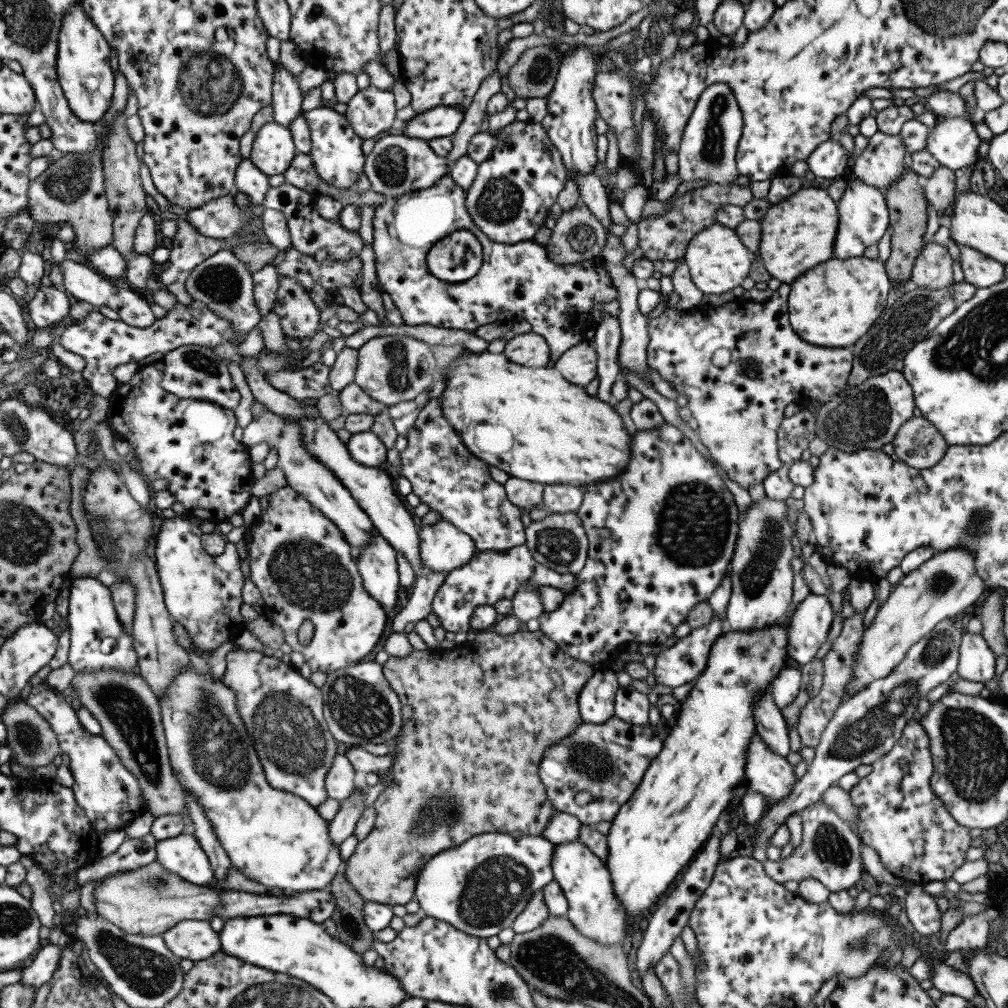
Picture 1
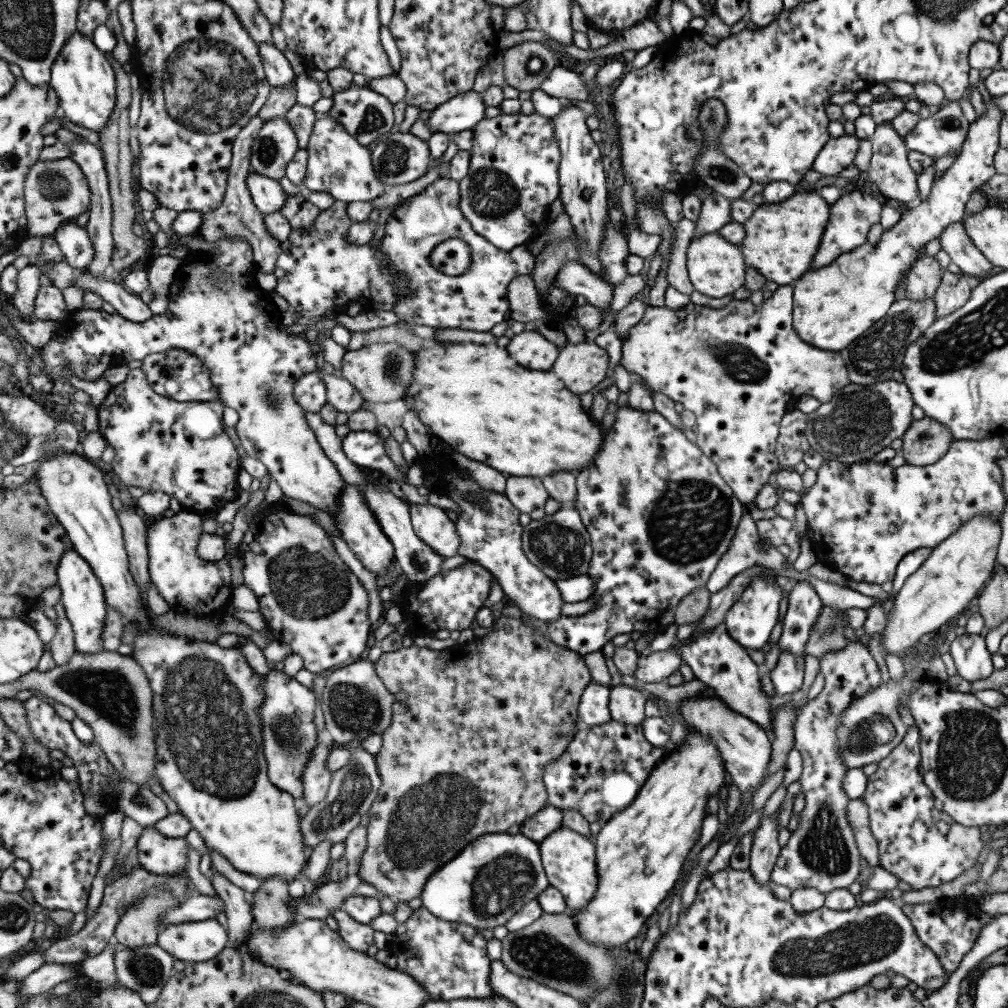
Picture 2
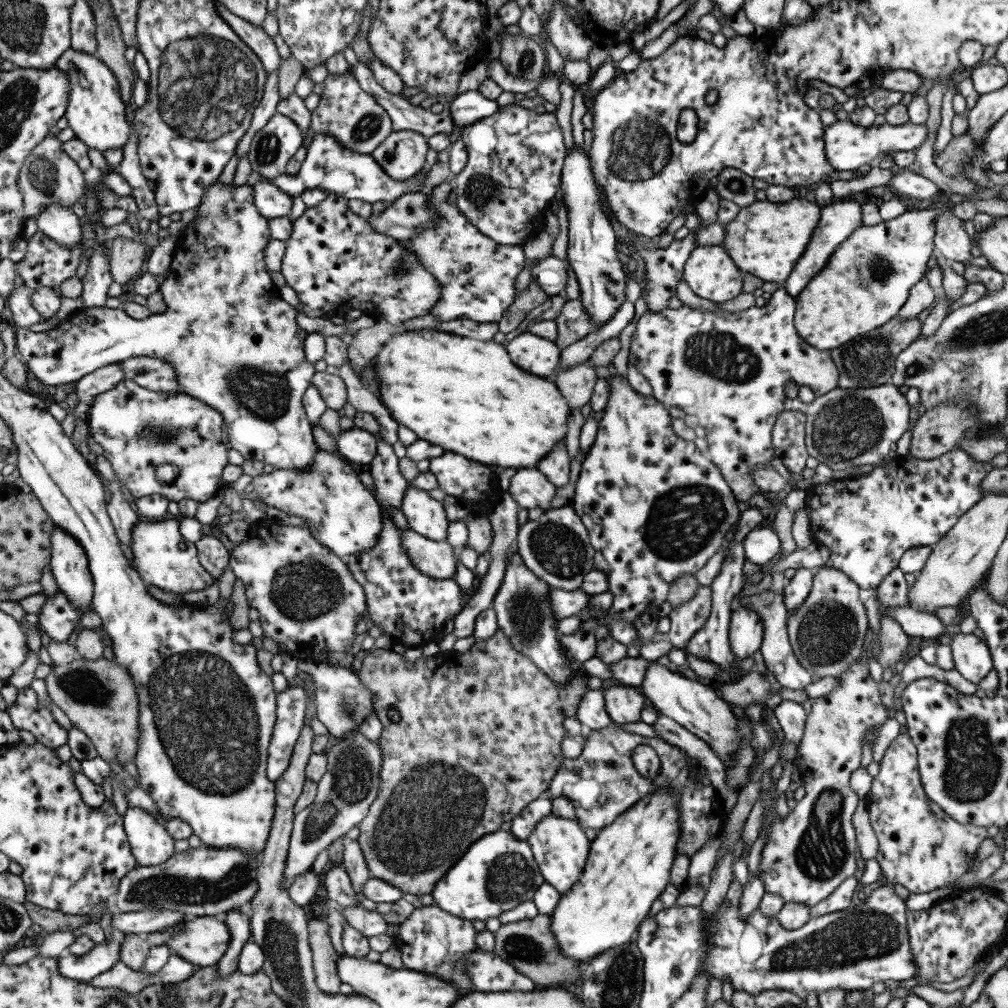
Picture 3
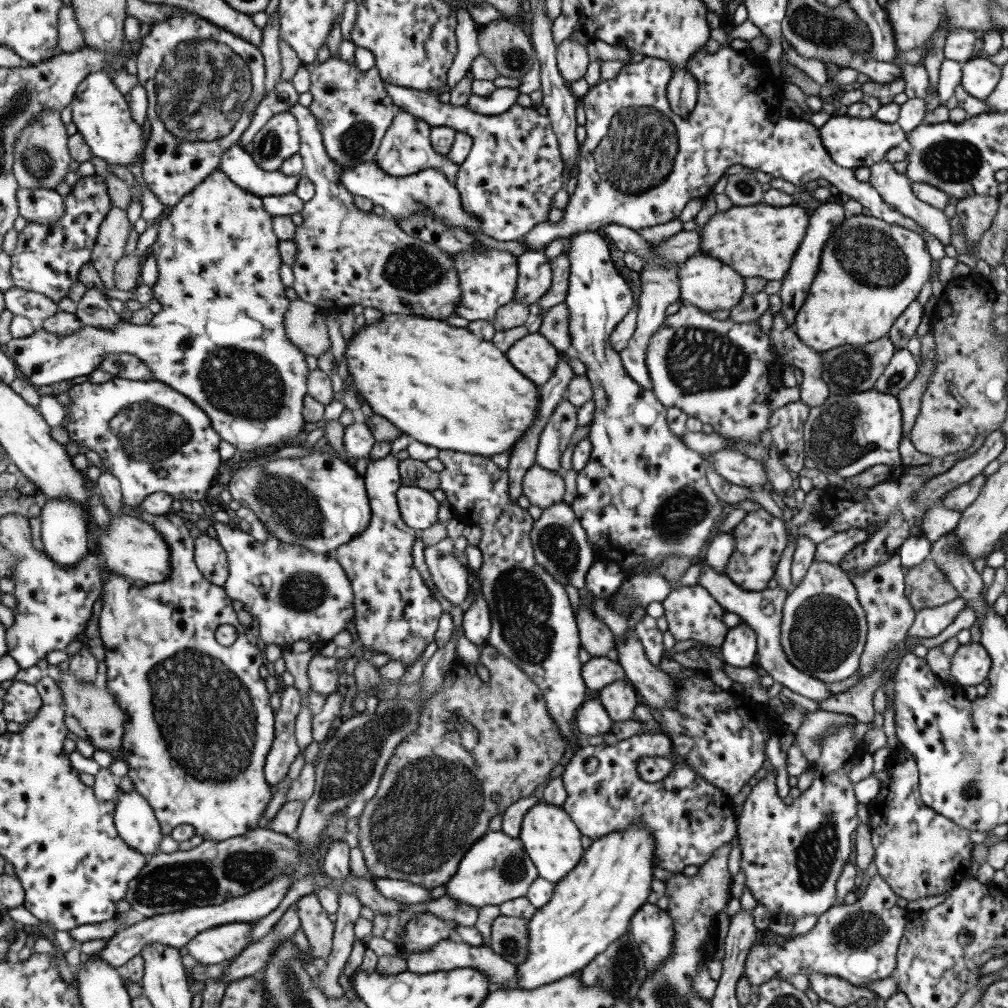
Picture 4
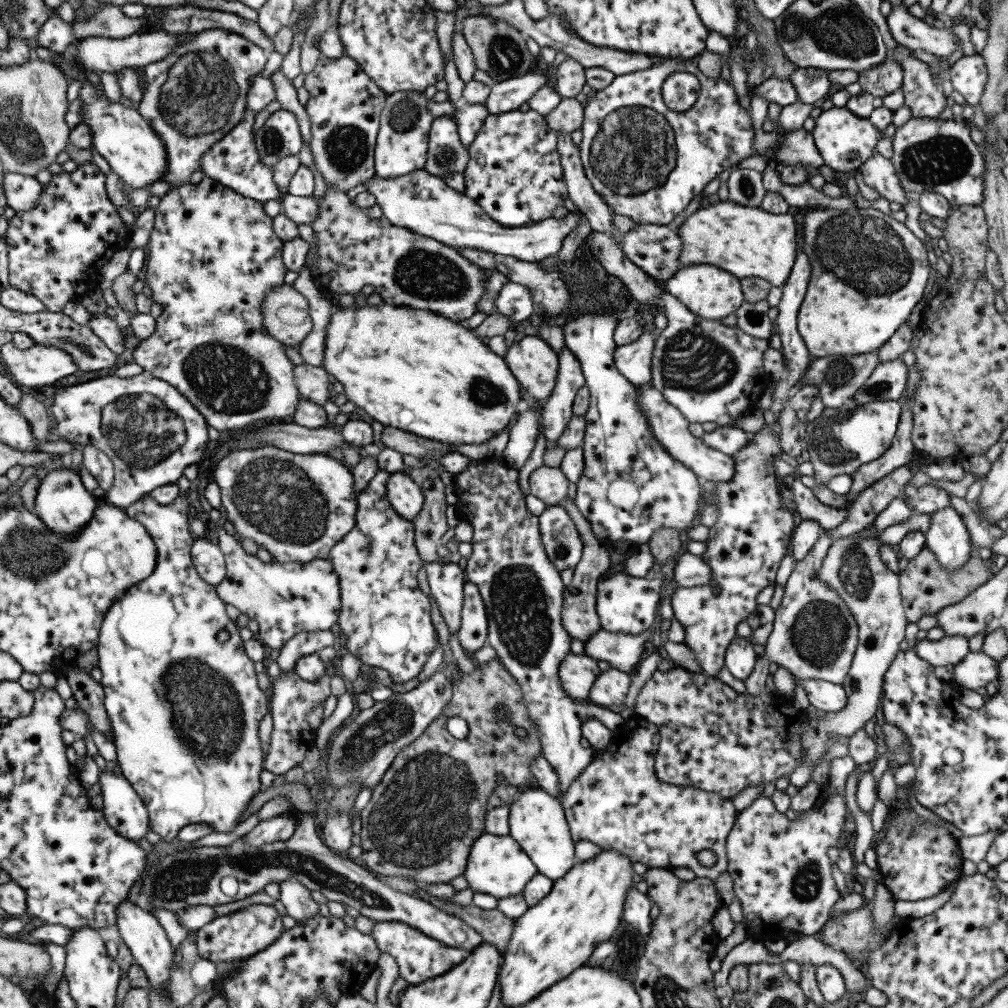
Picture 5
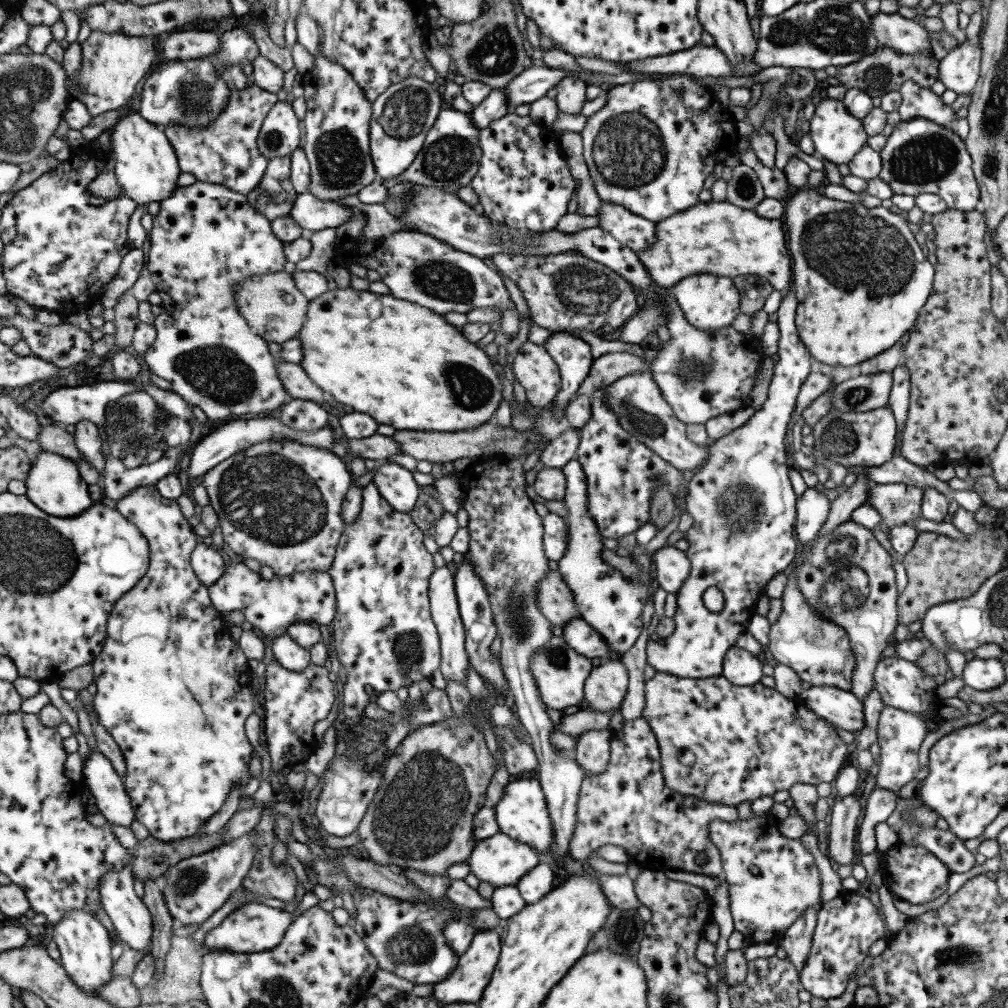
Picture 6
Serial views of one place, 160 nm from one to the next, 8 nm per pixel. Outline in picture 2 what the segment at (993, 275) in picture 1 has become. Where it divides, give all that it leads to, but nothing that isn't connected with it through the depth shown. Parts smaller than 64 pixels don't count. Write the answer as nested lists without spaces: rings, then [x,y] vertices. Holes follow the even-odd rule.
[[[961,221],[951,222],[938,236],[940,249],[947,253],[950,261],[959,267],[961,274],[981,280],[989,277],[992,264],[965,234]]]

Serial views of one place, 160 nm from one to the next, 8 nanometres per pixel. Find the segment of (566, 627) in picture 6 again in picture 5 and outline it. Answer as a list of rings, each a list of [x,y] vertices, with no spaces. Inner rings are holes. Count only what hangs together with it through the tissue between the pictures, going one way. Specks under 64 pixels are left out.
[[[599,629],[582,642],[583,654],[595,660],[605,660],[610,667],[631,675],[641,658],[650,650],[645,639],[651,634],[651,630],[646,629],[639,634]]]

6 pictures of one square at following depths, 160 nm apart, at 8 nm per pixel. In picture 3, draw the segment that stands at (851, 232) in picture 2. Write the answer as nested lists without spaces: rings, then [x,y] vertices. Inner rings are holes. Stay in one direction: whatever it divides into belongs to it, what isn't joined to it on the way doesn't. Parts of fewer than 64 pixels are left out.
[[[837,199],[830,205],[821,207],[820,218],[817,221],[817,226],[813,230],[813,234],[810,236],[811,240],[804,246],[803,254],[799,256],[799,262],[793,266],[789,278],[786,278],[781,282],[783,290],[791,298],[797,298],[797,294],[805,288],[805,284],[811,280],[809,276],[815,276],[823,266],[825,266],[825,260],[831,256],[831,252],[839,246],[847,237],[851,234],[851,231],[861,225],[861,204],[856,201]]]

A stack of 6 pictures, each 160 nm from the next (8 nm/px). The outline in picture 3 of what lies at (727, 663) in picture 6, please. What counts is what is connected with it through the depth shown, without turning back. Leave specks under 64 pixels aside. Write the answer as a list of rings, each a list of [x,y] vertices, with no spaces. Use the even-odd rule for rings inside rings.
[[[739,604],[739,607],[731,611],[728,629],[730,653],[736,658],[747,658],[760,647],[763,625],[754,610]]]

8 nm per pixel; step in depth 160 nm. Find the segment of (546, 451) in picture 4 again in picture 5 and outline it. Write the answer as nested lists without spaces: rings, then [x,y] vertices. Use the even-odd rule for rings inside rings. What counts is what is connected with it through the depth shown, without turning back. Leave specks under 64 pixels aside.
[[[565,346],[556,355],[558,373],[554,389],[545,399],[541,411],[545,450],[557,447],[557,438],[560,438],[561,432],[573,416],[572,402],[577,389],[584,385],[584,376],[576,356]]]

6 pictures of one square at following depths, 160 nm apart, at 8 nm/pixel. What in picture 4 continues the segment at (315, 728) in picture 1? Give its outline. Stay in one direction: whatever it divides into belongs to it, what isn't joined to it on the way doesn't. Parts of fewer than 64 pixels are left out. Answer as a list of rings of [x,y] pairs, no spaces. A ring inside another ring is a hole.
[[[280,686],[278,691],[281,701],[274,715],[273,740],[262,768],[265,782],[269,785],[286,777],[289,764],[301,751],[294,737],[294,722],[302,707],[299,690],[294,686]]]

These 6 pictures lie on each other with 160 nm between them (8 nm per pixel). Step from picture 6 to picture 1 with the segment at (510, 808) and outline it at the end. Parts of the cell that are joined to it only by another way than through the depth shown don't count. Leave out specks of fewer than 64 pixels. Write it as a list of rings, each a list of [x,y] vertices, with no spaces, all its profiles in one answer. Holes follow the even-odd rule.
[[[581,841],[557,843],[551,855],[553,880],[560,886],[567,900],[568,922],[585,936],[603,945],[622,945],[625,927],[630,924],[619,901],[613,895],[609,871],[604,862],[597,858]]]

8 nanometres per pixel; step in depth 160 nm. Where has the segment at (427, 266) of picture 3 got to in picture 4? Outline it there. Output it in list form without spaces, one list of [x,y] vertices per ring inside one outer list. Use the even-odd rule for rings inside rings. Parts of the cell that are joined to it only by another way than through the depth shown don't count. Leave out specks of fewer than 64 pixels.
[[[496,249],[474,250],[450,255],[458,274],[458,285],[462,290],[462,300],[455,307],[454,314],[465,320],[491,321],[496,310],[514,297],[517,267],[516,256]]]

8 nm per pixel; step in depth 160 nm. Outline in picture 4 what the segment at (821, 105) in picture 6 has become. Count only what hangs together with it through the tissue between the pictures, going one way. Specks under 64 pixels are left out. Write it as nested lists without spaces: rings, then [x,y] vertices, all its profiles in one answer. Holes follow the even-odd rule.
[[[851,115],[830,116],[818,128],[819,138],[823,148],[828,152],[830,159],[837,165],[846,169],[856,169],[861,166],[871,166],[884,158],[890,148],[903,145],[906,135],[901,127],[895,123],[879,122],[871,118],[853,118]]]

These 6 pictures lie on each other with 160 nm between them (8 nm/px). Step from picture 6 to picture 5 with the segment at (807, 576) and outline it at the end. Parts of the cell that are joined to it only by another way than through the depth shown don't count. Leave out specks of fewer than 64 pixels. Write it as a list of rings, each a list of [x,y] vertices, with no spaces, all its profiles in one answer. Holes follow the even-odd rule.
[[[855,533],[833,539],[817,570],[816,577],[838,594],[844,602],[844,609],[851,613],[857,625],[857,644],[849,670],[840,684],[847,700],[845,706],[839,712],[825,712],[824,717],[819,720],[809,719],[807,724],[801,726],[799,743],[804,758],[788,774],[788,784],[791,786],[803,787],[809,780],[811,771],[830,745],[827,734],[849,738],[874,716],[882,690],[883,673],[900,651],[898,644],[903,640],[903,630],[908,622],[898,591],[898,575],[889,571],[881,562],[879,542],[878,535],[859,538]]]

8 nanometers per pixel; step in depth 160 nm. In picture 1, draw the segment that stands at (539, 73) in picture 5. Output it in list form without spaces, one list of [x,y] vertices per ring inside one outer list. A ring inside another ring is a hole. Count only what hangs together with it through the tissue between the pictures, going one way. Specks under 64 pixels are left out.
[[[434,106],[416,113],[405,125],[397,126],[397,129],[403,131],[401,135],[430,141],[431,138],[451,136],[460,127],[463,115],[464,112],[459,107]]]

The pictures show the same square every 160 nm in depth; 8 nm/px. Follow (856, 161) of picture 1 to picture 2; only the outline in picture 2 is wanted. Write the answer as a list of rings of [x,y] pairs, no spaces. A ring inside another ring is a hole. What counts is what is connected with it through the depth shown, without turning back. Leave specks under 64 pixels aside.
[[[890,123],[875,125],[874,133],[868,138],[871,142],[871,159],[867,172],[867,180],[872,183],[874,193],[883,201],[895,205],[918,202],[919,190],[915,183],[918,174],[909,166],[906,159],[906,148],[900,136],[893,130]]]

